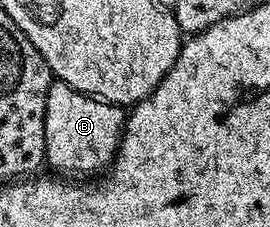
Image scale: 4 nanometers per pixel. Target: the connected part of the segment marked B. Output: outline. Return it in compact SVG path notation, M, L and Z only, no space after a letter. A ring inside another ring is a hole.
M52 80L49 95L45 97L46 164L60 169L55 171L63 175L98 174L106 170L114 162L119 140L123 138L124 120L124 106L105 101L102 97L91 97L69 87L64 81Z

